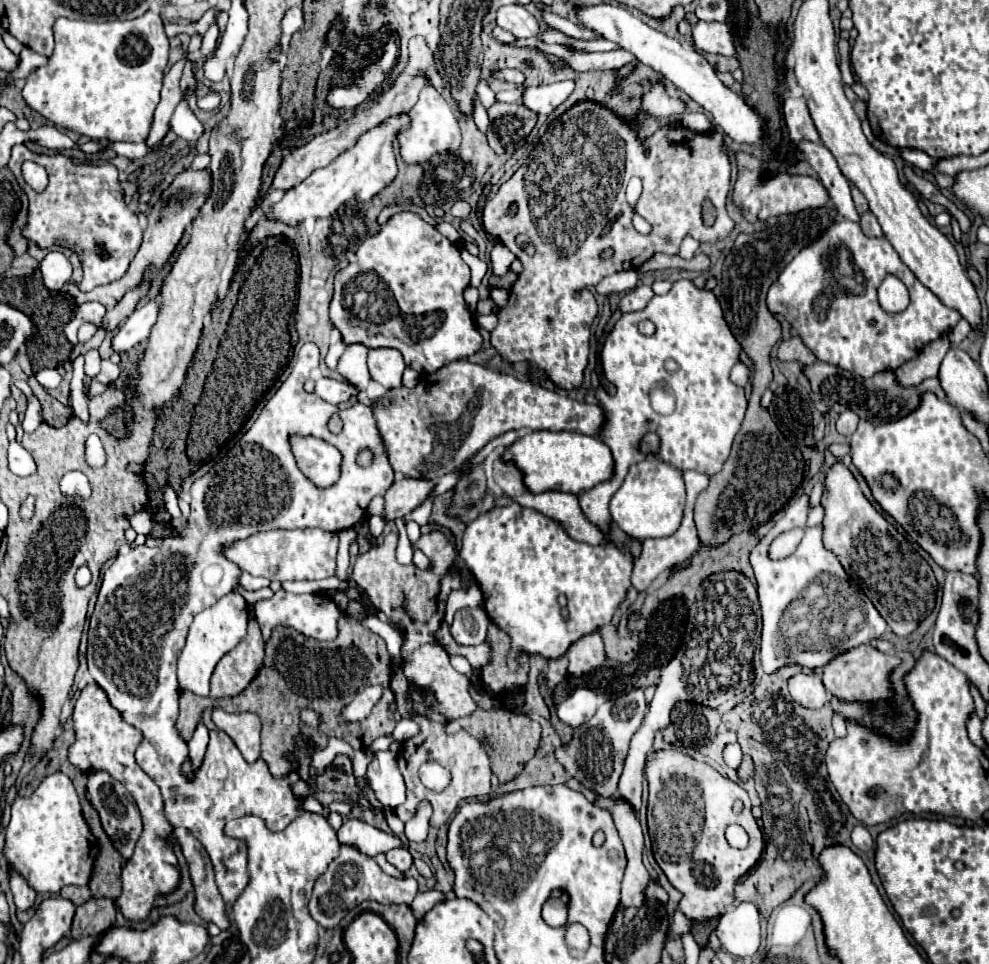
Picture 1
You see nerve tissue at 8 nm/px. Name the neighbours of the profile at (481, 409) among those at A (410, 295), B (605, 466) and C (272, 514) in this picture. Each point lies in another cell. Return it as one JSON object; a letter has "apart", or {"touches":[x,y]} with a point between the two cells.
{"A":{"touches":[443,366]},"B":{"touches":[560,431]},"C":{"touches":[382,439]}}

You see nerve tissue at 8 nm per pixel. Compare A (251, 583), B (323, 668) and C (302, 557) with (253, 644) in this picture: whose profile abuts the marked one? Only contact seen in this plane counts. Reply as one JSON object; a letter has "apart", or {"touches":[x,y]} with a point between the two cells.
{"A":"apart","B":{"touches":[253,678]},"C":"apart"}

